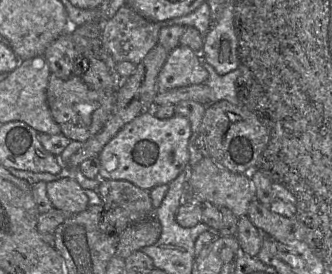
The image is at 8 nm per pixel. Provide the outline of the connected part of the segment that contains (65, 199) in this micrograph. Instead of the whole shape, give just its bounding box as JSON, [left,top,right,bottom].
[46,177,90,214]

